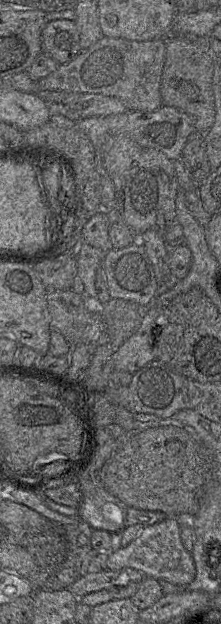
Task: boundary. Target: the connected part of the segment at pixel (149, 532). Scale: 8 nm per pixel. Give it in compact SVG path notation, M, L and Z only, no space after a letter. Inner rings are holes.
M174 517L143 528L140 534L127 546L108 553L106 570L136 569L157 580L165 580L175 585L191 583L196 576L193 557L181 540L180 522Z

